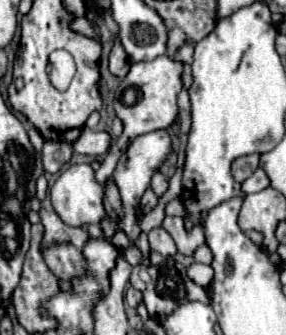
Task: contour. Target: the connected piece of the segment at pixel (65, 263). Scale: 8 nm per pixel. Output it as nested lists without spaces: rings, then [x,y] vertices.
[[[55,243],[43,249],[43,259],[47,267],[63,281],[83,275],[85,271],[85,259],[81,259],[81,251],[73,247],[71,243]]]

